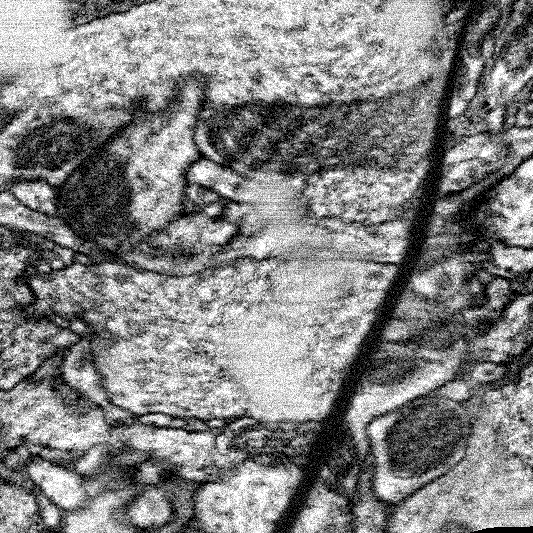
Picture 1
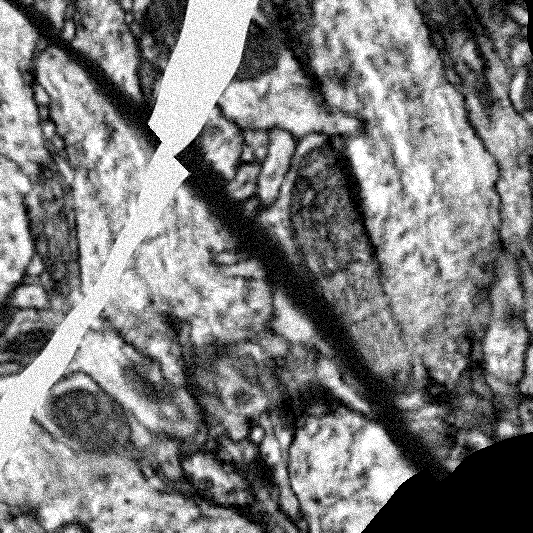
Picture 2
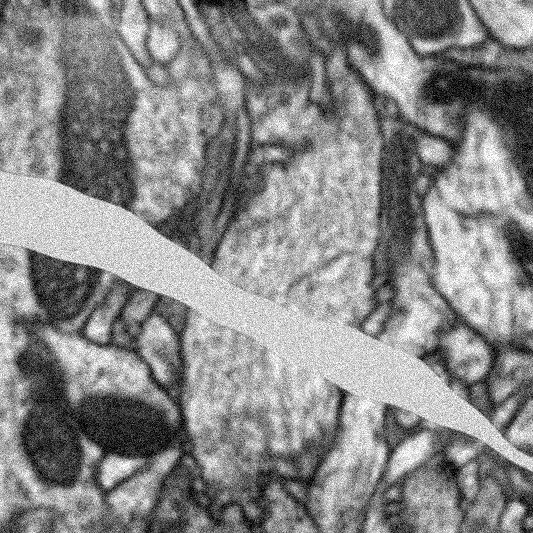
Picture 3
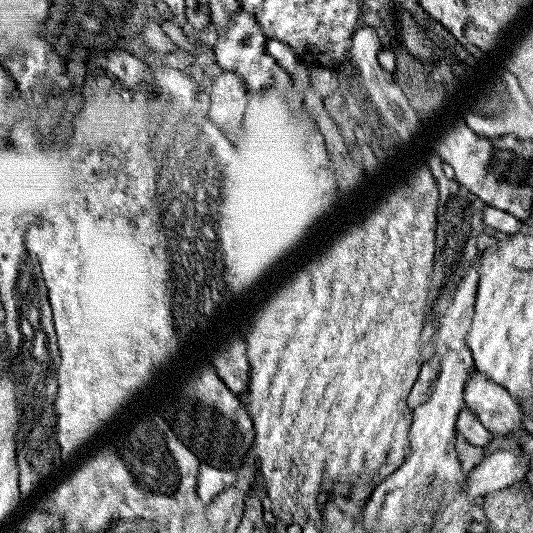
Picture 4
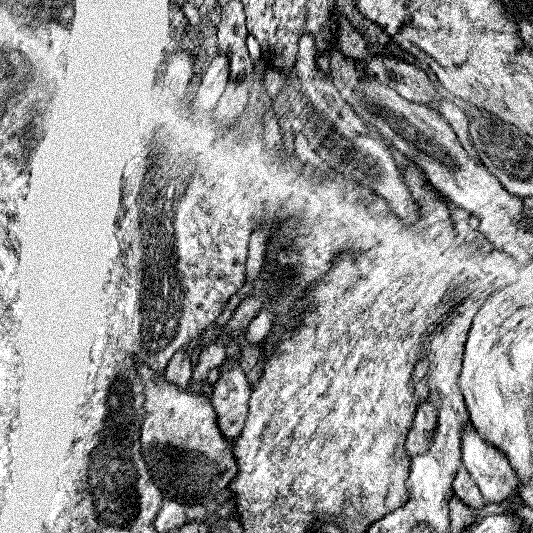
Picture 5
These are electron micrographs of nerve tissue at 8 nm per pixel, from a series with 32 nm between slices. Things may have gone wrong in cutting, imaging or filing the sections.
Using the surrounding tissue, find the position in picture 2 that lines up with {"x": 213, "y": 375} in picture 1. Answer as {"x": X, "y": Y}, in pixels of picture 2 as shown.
{"x": 104, "y": 122}

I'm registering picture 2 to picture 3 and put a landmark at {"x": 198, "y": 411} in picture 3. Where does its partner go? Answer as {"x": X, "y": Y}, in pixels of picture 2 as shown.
{"x": 127, "y": 56}

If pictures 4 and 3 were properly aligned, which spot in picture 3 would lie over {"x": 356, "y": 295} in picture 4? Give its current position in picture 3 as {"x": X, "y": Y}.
{"x": 301, "y": 247}

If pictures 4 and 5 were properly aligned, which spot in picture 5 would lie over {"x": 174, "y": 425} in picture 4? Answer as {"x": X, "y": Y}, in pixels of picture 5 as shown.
{"x": 152, "y": 467}

